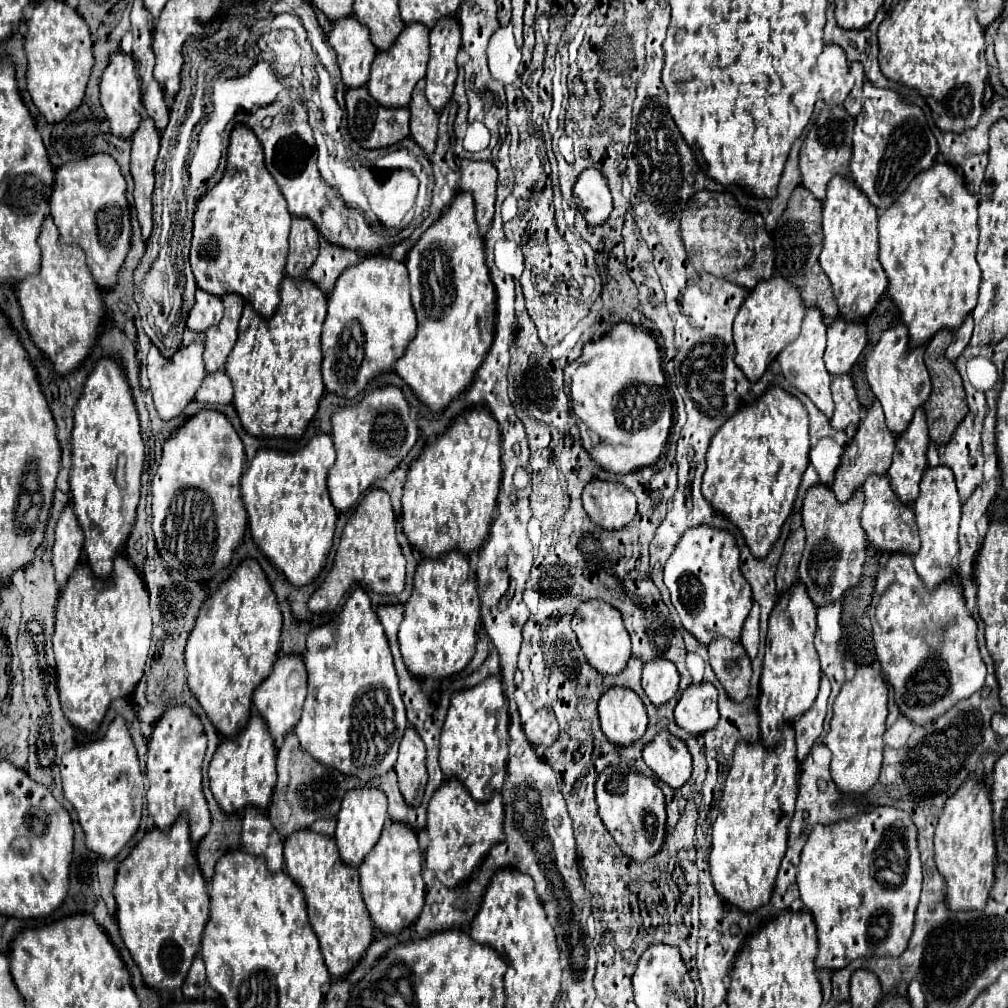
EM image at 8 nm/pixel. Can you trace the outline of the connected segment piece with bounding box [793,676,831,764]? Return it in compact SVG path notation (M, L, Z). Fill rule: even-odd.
M823 676L821 678L821 688L819 688L819 696L813 704L813 708L809 712L805 712L795 724L795 742L797 742L797 760L799 764L805 762L805 758L811 752L811 746L815 744L815 740L819 738L819 734L823 732L823 720L827 716L827 698L829 698L831 686L829 680Z

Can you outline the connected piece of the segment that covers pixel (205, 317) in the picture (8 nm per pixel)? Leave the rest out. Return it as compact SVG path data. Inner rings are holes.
M197 290L195 306L191 308L187 318L187 328L193 332L205 332L207 328L219 324L221 318L223 318L221 298L213 294L205 294L203 290Z

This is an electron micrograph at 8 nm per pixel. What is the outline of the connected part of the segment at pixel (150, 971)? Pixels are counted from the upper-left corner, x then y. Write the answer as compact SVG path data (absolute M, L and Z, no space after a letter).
M185 816L169 832L153 828L145 834L121 862L113 892L121 938L141 970L145 986L165 992L181 988L209 922L209 894L195 860Z

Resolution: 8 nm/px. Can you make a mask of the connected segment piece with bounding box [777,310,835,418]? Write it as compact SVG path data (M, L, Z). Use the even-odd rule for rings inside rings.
M807 310L803 326L801 326L801 334L797 340L793 340L789 346L785 346L785 350L777 356L777 362L781 364L783 376L797 388L801 390L827 418L833 416L833 398L831 398L831 374L827 372L825 364L823 364L823 352L825 352L825 332L827 326L821 318L819 310Z

